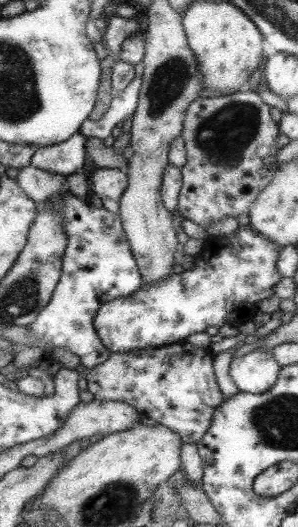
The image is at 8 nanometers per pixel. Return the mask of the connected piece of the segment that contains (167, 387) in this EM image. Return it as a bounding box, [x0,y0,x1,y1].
[83,339,223,445]

